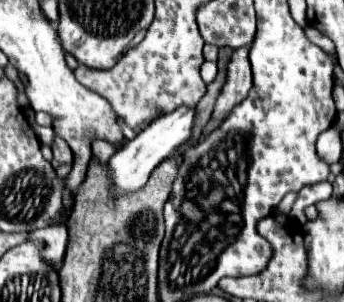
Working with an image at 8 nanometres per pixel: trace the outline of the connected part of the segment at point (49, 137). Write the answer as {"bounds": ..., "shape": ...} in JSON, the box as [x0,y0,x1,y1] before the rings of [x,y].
{"bounds":[29,112,54,146],"shape":[[[29,112],[29,125],[36,133],[36,136],[38,137],[38,140],[42,142],[44,145],[52,146],[53,140],[54,140],[54,131],[51,126],[39,126],[35,123],[34,120],[34,112]]]}

